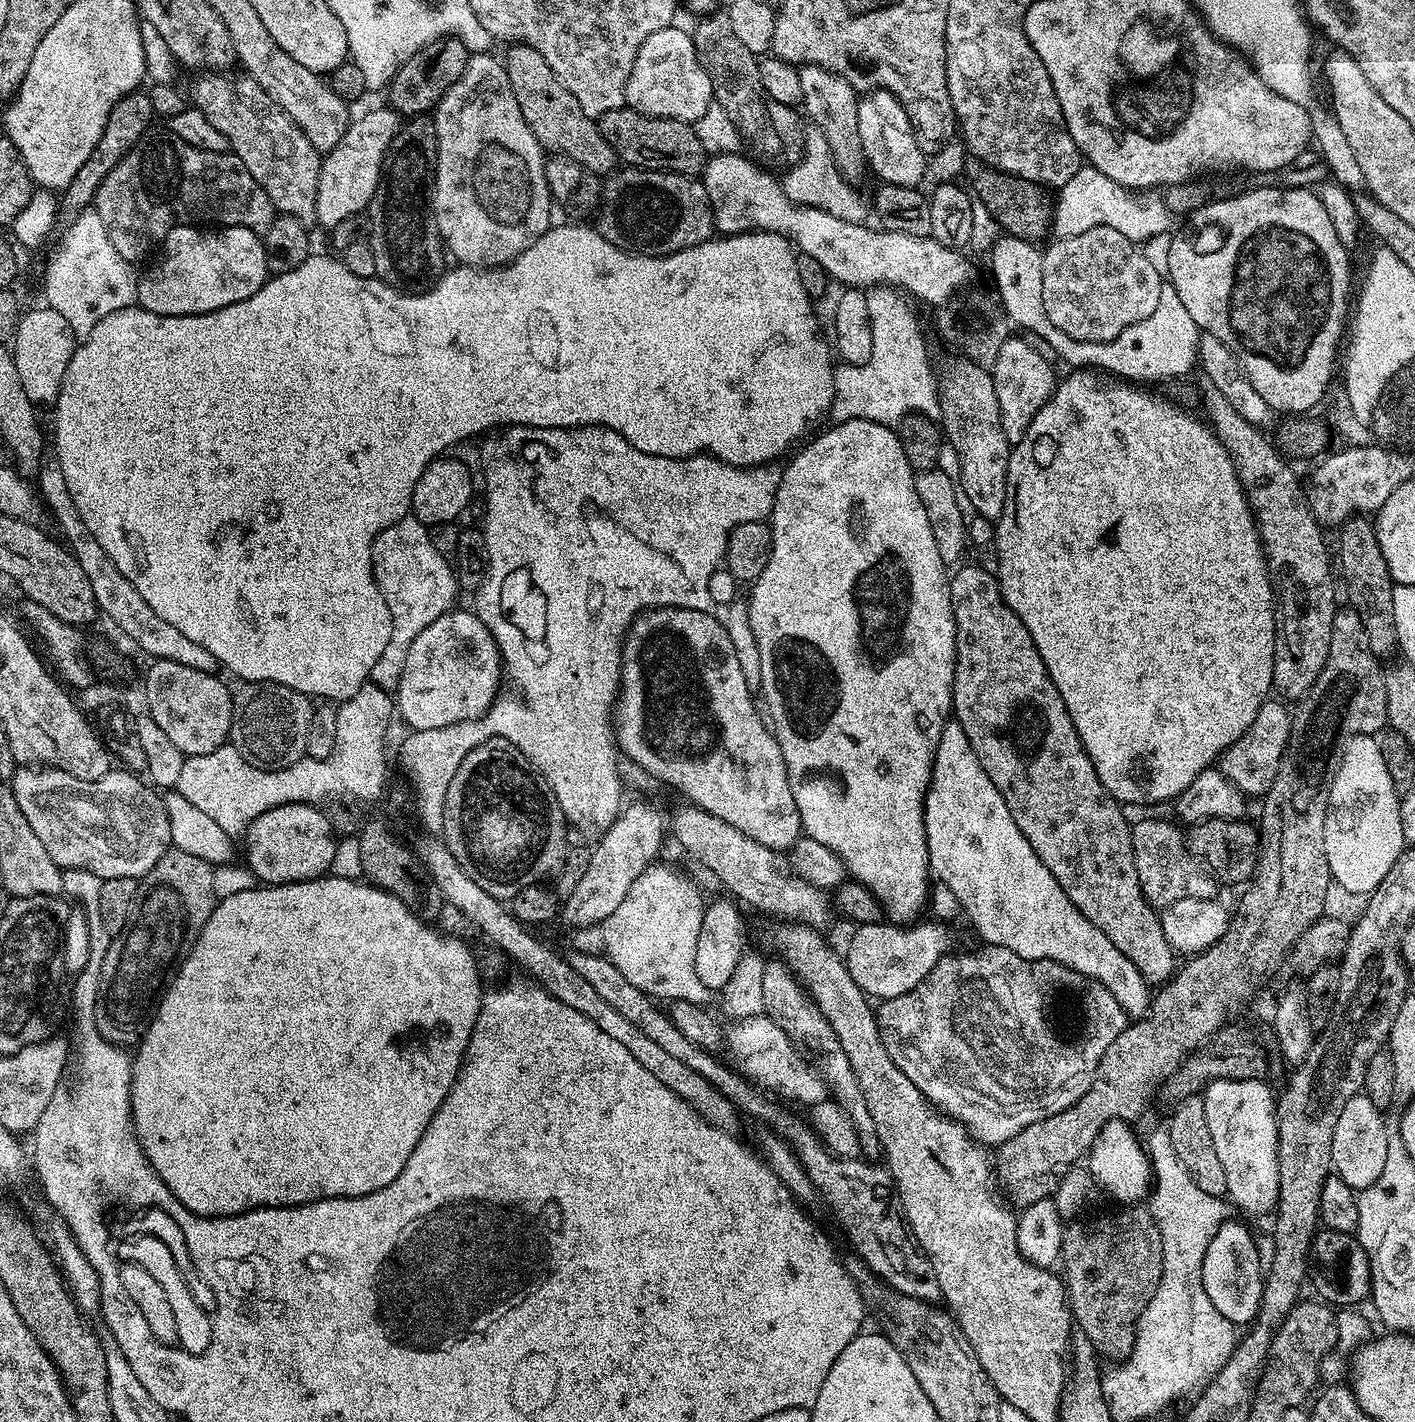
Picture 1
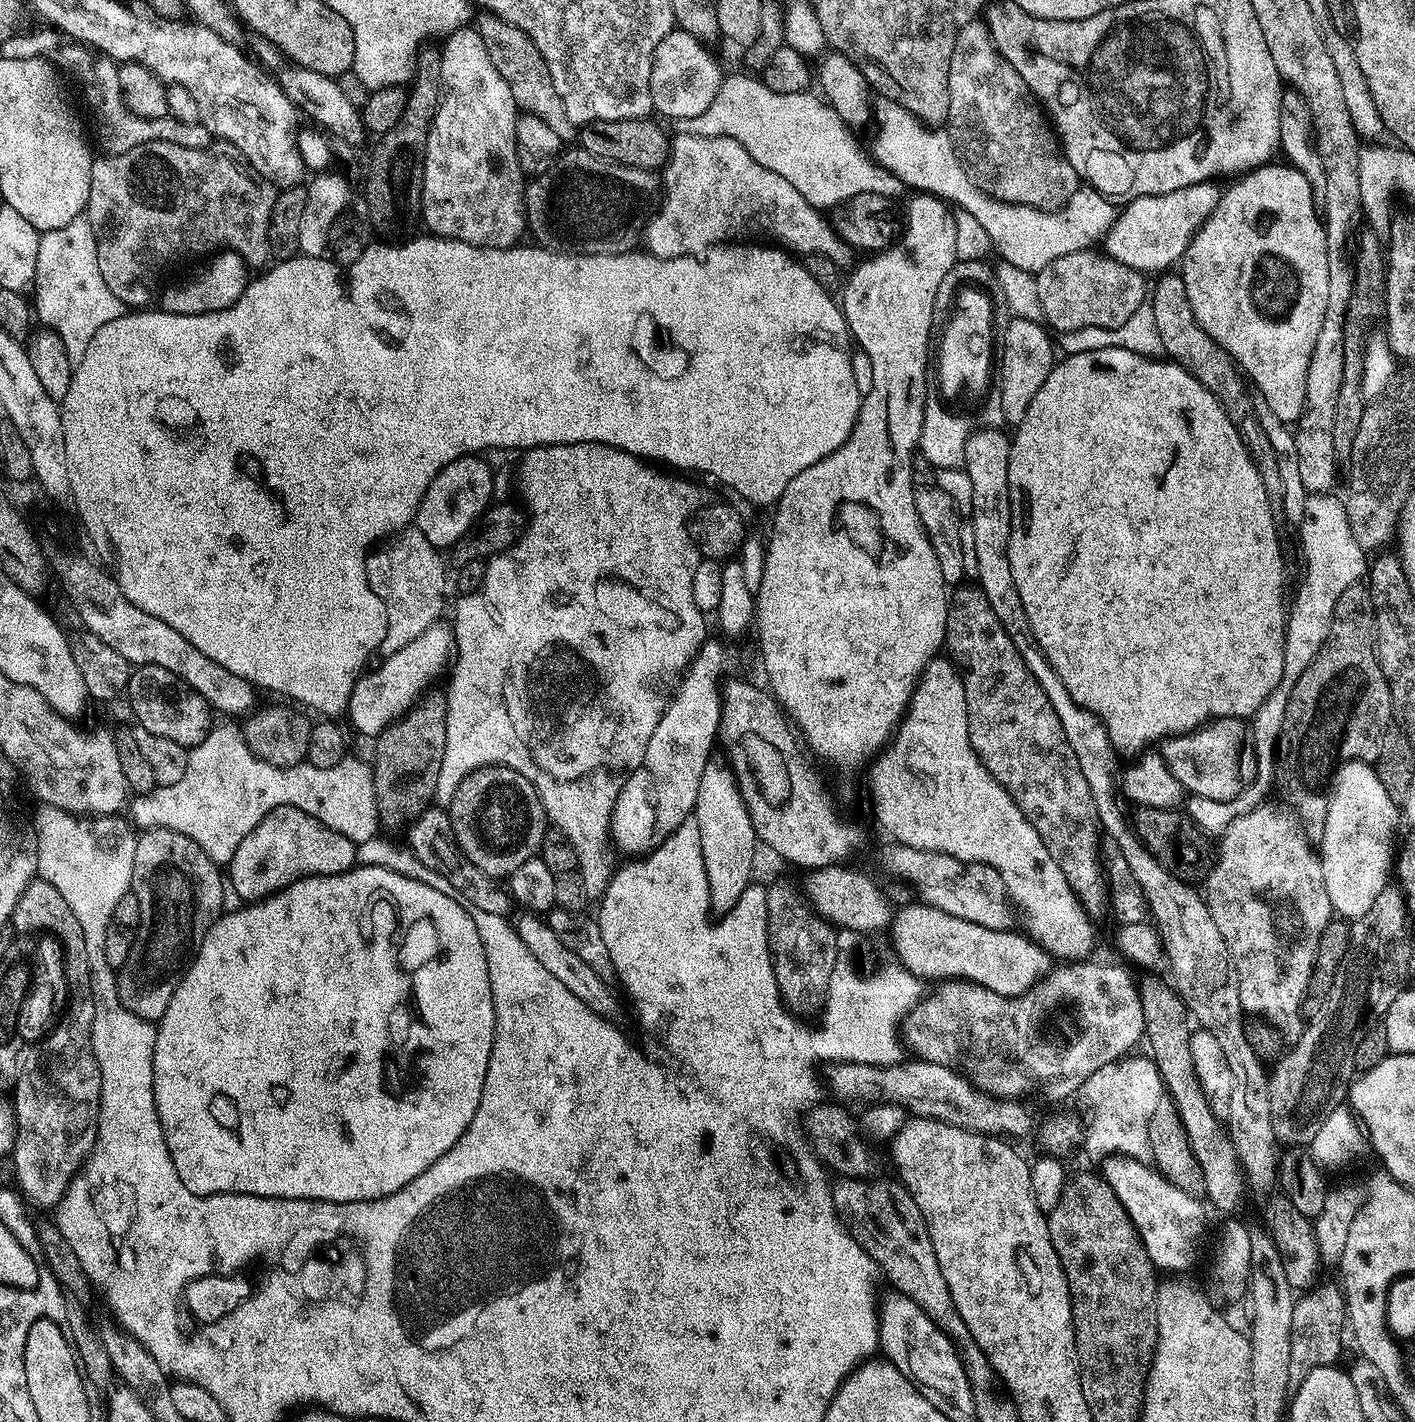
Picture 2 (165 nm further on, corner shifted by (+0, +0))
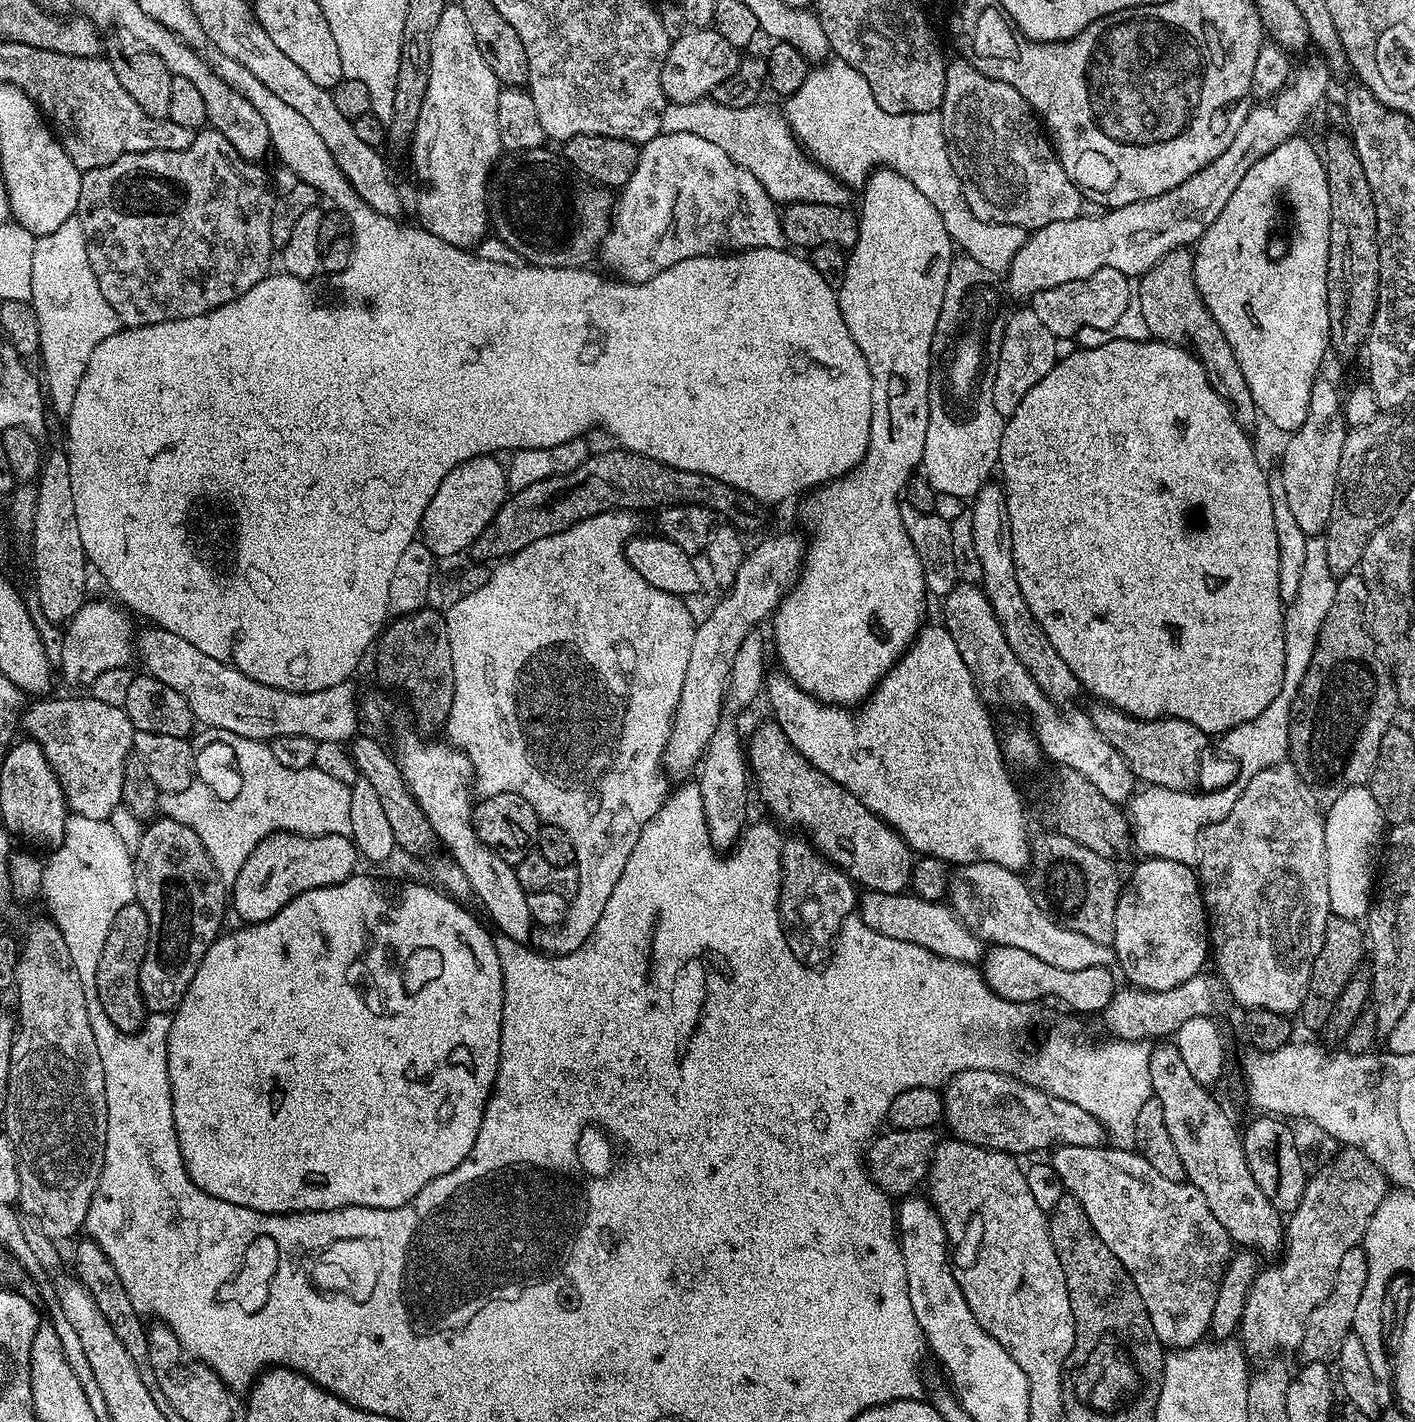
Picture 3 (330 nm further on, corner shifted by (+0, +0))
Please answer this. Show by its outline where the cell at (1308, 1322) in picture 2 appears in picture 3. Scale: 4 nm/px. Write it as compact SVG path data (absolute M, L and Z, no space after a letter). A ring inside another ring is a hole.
M1357 1246L1346 1250L1342 1263L1334 1274L1334 1282L1330 1294L1310 1314L1310 1318L1304 1323L1302 1342L1298 1349L1298 1355L1304 1364L1328 1364L1335 1361L1342 1350L1343 1340L1351 1333L1354 1322L1354 1306L1358 1306L1358 1298L1362 1298L1362 1290L1366 1286L1366 1254L1363 1247Z

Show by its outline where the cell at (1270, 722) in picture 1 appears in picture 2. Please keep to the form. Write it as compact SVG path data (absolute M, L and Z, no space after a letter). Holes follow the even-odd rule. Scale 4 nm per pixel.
M1223 716L1220 720L1214 720L1197 728L1195 732L1187 734L1177 734L1161 743L1158 751L1164 757L1164 764L1178 778L1178 782L1191 795L1210 798L1211 800L1229 800L1234 798L1243 788L1246 787L1245 781L1240 781L1240 755L1246 748L1246 737L1249 735L1250 728L1241 717Z

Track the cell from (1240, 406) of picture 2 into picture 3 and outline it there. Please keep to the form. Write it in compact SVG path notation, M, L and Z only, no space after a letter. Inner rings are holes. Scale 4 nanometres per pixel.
M1175 248L1156 263L1149 272L1138 280L1138 303L1142 310L1142 318L1148 327L1149 337L1163 340L1165 344L1183 346L1200 361L1206 370L1210 386L1230 406L1230 414L1245 430L1252 430L1258 421L1254 394L1250 394L1250 386L1246 386L1246 377L1242 374L1242 366L1238 366L1238 358L1234 358L1234 350L1230 350L1230 342L1226 342L1226 334L1222 334L1222 326L1214 322L1210 310L1202 302L1198 294L1198 286L1192 273L1193 253L1188 248Z

